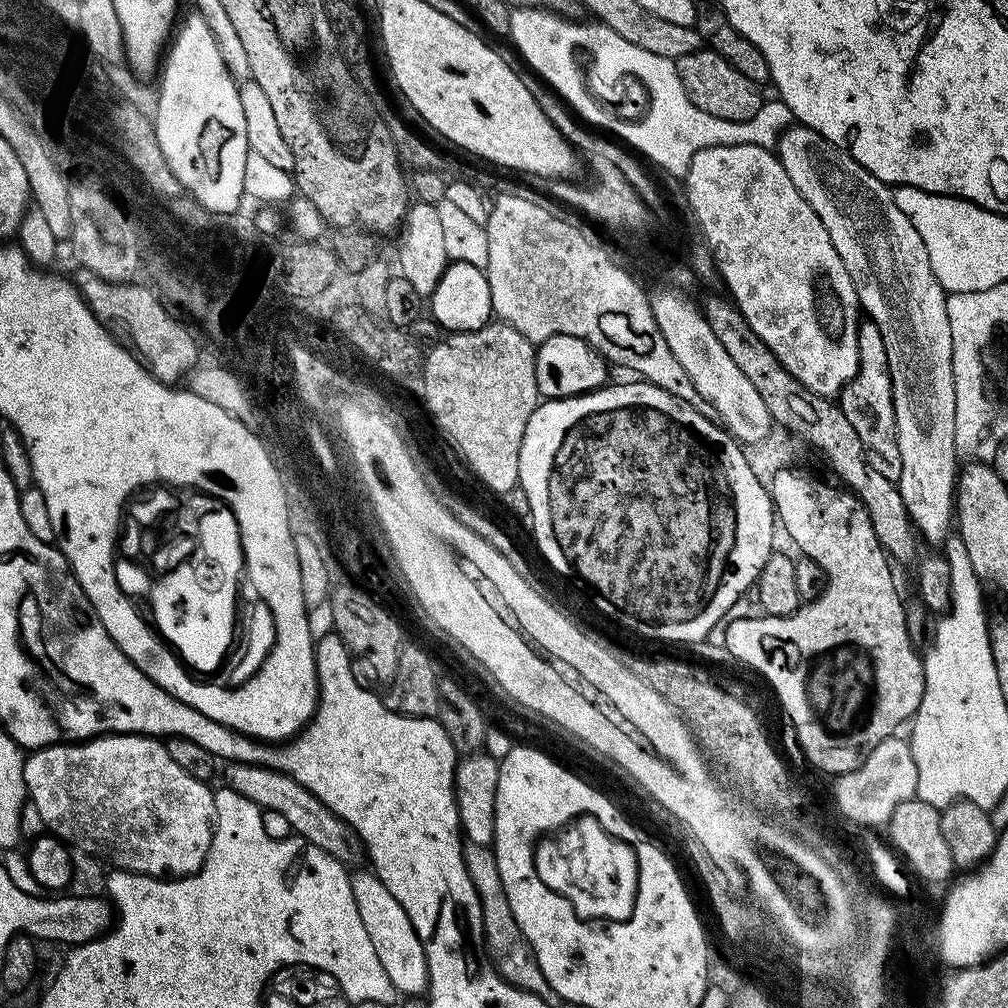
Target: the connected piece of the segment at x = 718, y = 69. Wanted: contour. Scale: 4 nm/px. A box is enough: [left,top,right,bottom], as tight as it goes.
[676,46,762,122]

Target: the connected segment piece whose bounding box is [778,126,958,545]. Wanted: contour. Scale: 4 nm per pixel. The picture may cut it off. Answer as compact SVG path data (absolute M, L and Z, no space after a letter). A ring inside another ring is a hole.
M785 128L778 137L778 155L786 174L790 174L790 182L798 186L798 194L810 202L822 226L826 226L826 234L830 234L830 242L834 242L834 250L838 250L838 258L842 258L850 274L850 282L854 282L863 315L875 322L882 332L882 342L886 342L886 358L890 362L898 450L902 454L898 481L902 502L906 502L906 510L916 525L917 533L927 543L929 540L932 544L943 545L950 536L948 527L951 529L954 524L958 479L954 442L954 362L950 318L946 314L948 296L938 278L934 278L934 270L930 270L930 254L926 254L922 234L918 234L910 218L898 210L898 202L894 202L893 189L889 185L874 178L874 174L862 167L849 152L825 140L813 128Z

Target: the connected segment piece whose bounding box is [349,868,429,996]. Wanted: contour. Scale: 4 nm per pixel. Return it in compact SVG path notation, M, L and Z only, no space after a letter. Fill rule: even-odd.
M363 868L351 873L351 893L358 907L359 918L362 926L369 935L370 942L377 951L378 962L390 977L391 984L397 993L404 996L423 995L428 988L429 970L426 966L424 944L418 938L409 915L406 914L398 900L390 894L385 884L375 876L375 873Z

